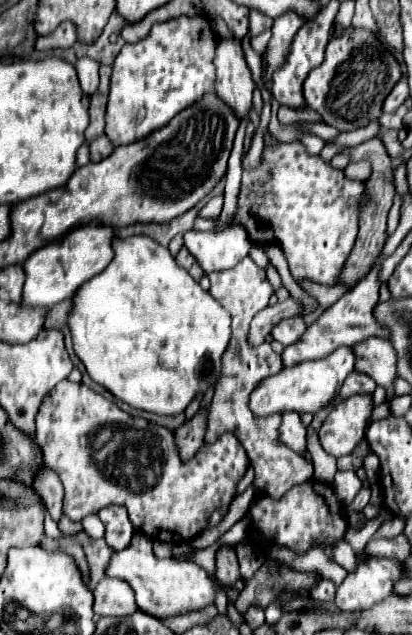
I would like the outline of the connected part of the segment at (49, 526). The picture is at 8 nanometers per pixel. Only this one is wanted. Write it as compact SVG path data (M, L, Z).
M43 502L43 509L45 511L44 531L45 534L54 540L60 540L64 538L64 535L58 529L57 524L51 519L49 512L47 511L46 505Z

